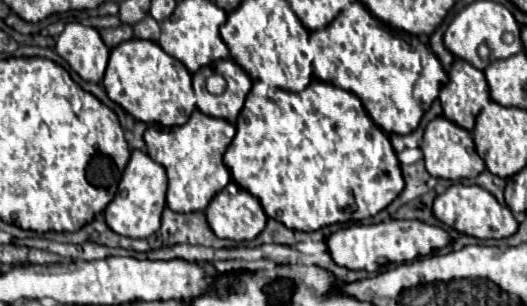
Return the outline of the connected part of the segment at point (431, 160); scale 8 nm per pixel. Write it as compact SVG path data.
M444 116L434 118L426 130L424 130L424 140L420 144L424 152L425 168L434 178L444 178L444 180L462 180L462 178L476 178L486 166L482 158L476 154L472 134L454 122L446 120Z

